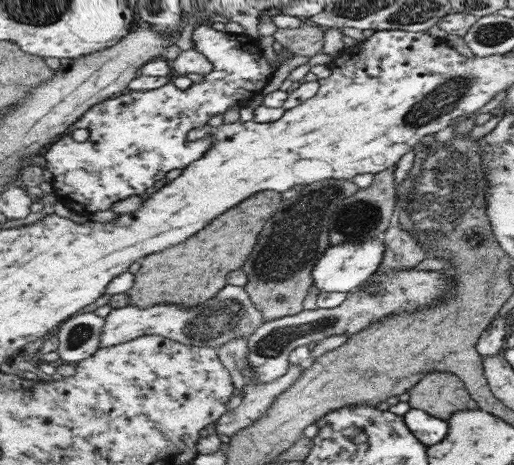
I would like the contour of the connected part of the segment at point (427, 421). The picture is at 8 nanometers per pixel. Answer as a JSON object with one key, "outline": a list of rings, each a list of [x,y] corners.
{"outline":[[[411,408],[405,413],[406,425],[414,435],[418,435],[418,439],[422,439],[422,443],[426,445],[436,445],[440,441],[444,441],[446,433],[448,433],[448,423],[442,419],[436,419],[426,411],[418,411],[416,408]]]}

